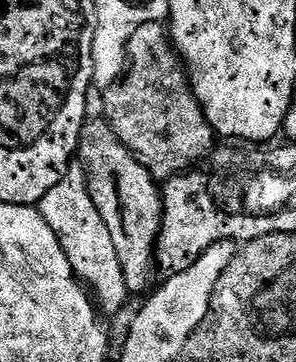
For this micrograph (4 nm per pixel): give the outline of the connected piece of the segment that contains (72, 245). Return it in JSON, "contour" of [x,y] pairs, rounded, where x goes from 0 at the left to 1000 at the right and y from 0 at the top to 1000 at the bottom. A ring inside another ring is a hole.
{"contour":[[[277,459],[230,461],[206,500],[193,500],[193,511],[179,511],[166,533],[152,533],[152,544],[125,569],[152,610],[166,610],[166,633],[179,633],[179,644],[209,652],[223,638],[267,638],[257,660],[206,657],[206,688],[226,693],[257,760],[314,807],[345,856],[351,862],[409,856],[416,834],[436,826],[422,754],[409,754],[409,721],[395,721],[395,688],[382,688],[382,655],[368,655],[355,610],[341,610],[341,588],[328,588],[328,566],[314,566],[314,544],[301,544],[294,483],[280,475]]]}

